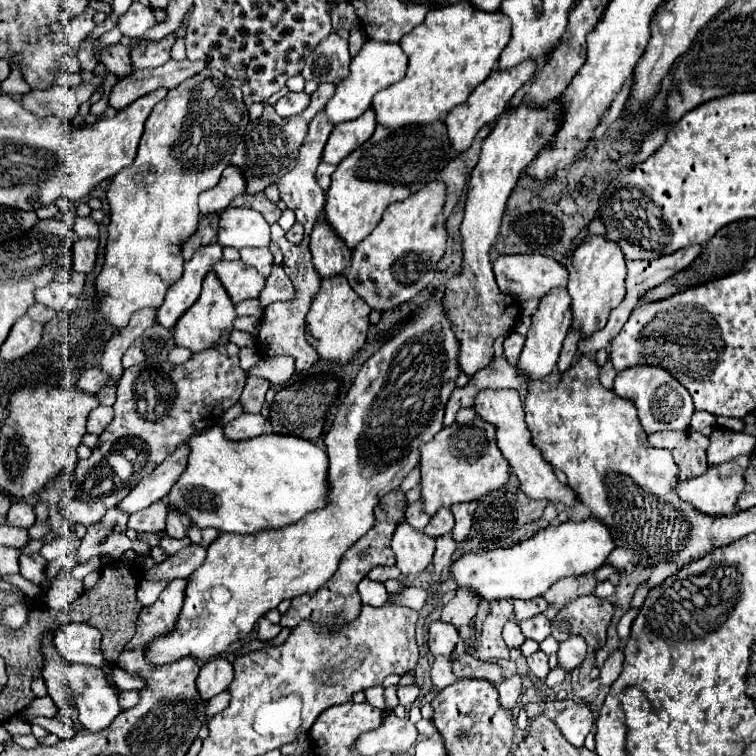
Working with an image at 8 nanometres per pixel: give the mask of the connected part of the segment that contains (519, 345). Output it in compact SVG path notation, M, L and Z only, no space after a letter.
M510 333L510 337L504 341L504 355L508 359L508 363L516 365L520 357L520 351L524 347L526 337L518 335L518 333Z

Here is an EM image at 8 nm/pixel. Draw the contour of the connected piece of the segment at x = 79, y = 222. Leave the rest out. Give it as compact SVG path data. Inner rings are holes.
M76 217L76 223L74 223L74 231L76 231L76 237L92 237L92 239L98 239L100 237L100 231L98 231L98 223L92 219L92 217Z

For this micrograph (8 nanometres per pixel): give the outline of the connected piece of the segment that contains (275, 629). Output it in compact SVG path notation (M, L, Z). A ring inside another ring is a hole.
M264 617L258 621L258 639L268 641L268 639L274 639L278 633L280 633L280 625L274 625Z

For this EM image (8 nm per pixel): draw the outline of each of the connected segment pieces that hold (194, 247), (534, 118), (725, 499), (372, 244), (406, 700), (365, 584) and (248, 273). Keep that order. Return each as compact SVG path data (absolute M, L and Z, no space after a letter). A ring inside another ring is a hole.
M212 213L212 215L206 215L200 219L200 225L198 225L198 231L186 241L186 245L182 247L182 255L186 261L192 259L192 255L204 247L204 245L210 245L210 243L216 243L216 235L218 235L218 219L220 215L218 213Z
M556 97L550 107L530 107L520 103L514 109L508 109L498 119L496 127L482 143L480 158L476 169L472 171L468 201L464 211L464 221L460 225L462 249L464 249L464 271L452 277L446 283L444 291L444 309L452 323L452 331L460 343L458 365L460 371L472 377L478 369L488 367L494 359L492 343L496 337L512 329L520 317L520 305L510 295L504 295L492 273L490 247L496 241L500 219L504 215L504 203L514 189L520 171L532 162L540 149L548 147L556 135L558 125L564 117L564 97Z
M748 457L740 459L738 463L728 461L720 465L708 467L702 475L678 481L676 495L688 503L692 503L700 513L706 515L730 515L734 513L732 507L740 491L744 491L742 473L748 467ZM698 483L702 483L702 491L698 491Z
M442 181L428 183L428 187L420 189L420 193L416 193L416 195L410 195L406 201L392 203L388 207L388 211L384 211L382 221L376 225L376 231L372 231L372 235L368 235L368 239L364 239L364 243L360 243L360 247L354 247L346 277L350 281L350 287L372 309L376 309L376 311L394 309L394 307L410 301L412 297L416 297L422 289L426 289L432 283L436 265L444 257L446 239L448 239L446 217L442 213L444 201L446 201L446 183L442 183Z
M408 685L408 687L398 687L398 701L404 707L410 707L412 703L416 703L416 699L420 697L420 687L418 685Z
M364 577L358 585L358 591L360 591L360 599L364 605L370 605L370 607L380 607L386 599L388 599L388 593L384 589L382 583L376 583L376 581L370 581L368 577Z
M220 261L216 263L214 271L234 303L256 299L266 285L264 275L242 261Z

